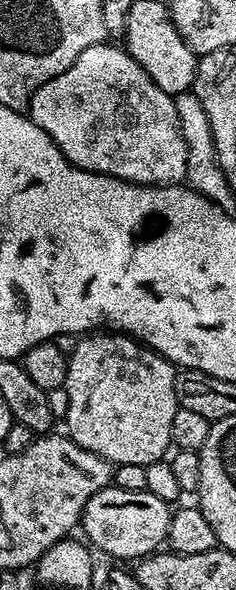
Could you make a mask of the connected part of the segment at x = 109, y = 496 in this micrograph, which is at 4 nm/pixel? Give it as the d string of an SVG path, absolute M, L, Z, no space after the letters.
M109 485L94 493L90 501L86 501L86 509L82 516L82 531L84 527L85 535L83 538L96 551L97 549L105 551L116 559L139 561L159 552L165 546L172 512L173 508L170 504L162 501L162 497L154 497L154 493L149 491L129 493L126 489Z

